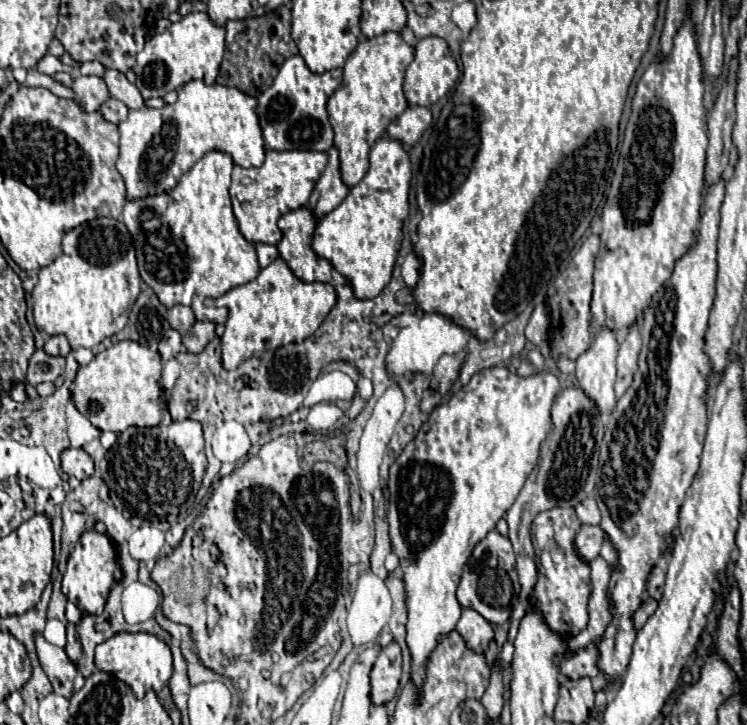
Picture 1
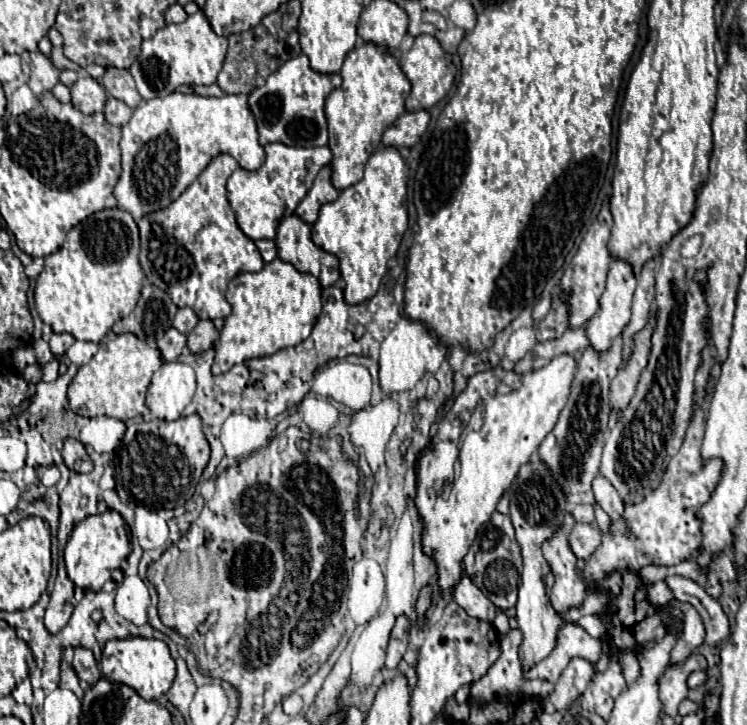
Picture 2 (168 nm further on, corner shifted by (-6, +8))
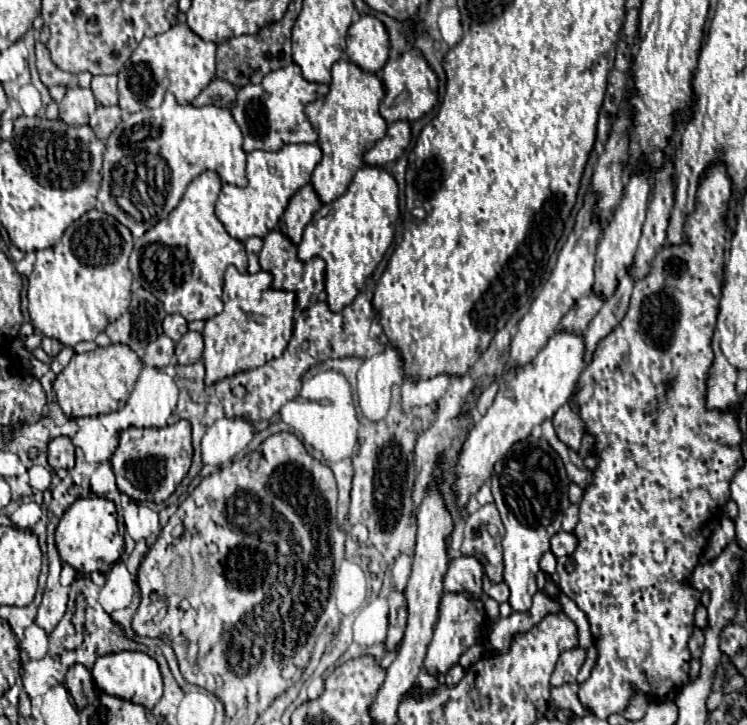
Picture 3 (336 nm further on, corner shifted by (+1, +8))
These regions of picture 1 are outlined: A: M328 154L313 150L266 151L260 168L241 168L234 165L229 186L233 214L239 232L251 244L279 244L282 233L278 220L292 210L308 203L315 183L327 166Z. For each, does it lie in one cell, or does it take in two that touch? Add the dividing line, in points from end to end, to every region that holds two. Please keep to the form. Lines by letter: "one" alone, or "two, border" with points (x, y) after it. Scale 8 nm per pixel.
A: one

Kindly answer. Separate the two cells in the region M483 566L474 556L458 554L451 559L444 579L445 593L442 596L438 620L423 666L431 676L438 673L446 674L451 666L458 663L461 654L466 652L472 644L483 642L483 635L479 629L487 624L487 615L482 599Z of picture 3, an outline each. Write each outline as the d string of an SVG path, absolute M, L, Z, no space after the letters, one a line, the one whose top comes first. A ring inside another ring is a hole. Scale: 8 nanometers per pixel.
M458 554L451 559L444 579L445 592L467 591L475 598L484 596L482 590L483 566L474 556Z
M467 591L445 592L440 602L433 637L423 662L428 673L433 677L437 677L438 673L446 674L451 666L458 663L461 654L466 652L472 644L483 642L484 637L479 634L479 629L486 624L487 615L482 598L475 598Z

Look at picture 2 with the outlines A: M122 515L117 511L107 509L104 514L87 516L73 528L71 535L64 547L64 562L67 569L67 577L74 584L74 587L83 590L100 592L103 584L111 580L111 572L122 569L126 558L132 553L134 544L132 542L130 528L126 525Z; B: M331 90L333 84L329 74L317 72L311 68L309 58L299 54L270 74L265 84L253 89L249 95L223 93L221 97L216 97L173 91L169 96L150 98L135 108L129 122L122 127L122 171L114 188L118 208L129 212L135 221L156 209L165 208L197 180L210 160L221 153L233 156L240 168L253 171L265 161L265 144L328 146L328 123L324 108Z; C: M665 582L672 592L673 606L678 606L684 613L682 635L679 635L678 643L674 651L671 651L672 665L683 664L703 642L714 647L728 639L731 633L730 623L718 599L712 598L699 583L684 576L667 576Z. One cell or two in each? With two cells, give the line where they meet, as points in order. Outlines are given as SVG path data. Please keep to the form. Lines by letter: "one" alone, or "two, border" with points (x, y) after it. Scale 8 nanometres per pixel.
A: one
B: two, border (248, 95), (248, 108), (256, 123), (258, 141), (263, 147)
C: two, border (673, 599), (676, 598), (681, 602), (688, 602), (694, 608), (701, 618), (705, 641)

